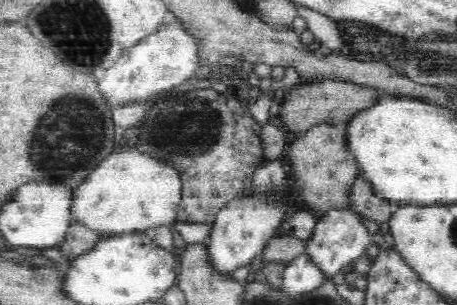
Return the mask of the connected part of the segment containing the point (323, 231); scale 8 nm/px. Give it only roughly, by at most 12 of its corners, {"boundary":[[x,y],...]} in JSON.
{"boundary":[[331,208],[306,249],[327,277],[374,242],[364,217]]}

